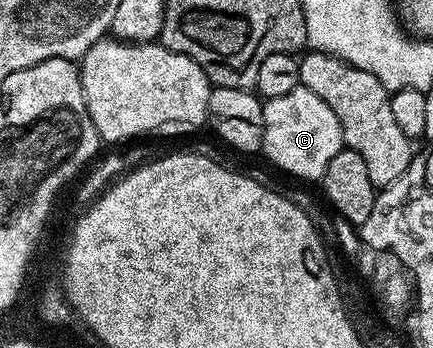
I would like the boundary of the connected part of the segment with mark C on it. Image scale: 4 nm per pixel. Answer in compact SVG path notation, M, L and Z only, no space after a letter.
M300 86L291 90L291 94L264 101L263 126L264 155L269 155L275 167L301 180L320 181L331 158L345 147L343 130L339 126L339 118L335 118L335 110L331 110L319 94L311 94L311 90Z

